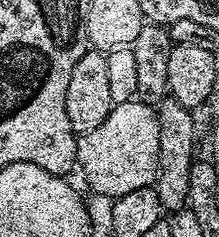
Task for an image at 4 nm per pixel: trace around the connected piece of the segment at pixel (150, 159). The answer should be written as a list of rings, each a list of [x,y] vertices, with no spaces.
[[[136,98],[126,103],[115,103],[107,121],[96,129],[84,132],[77,140],[76,166],[81,167],[85,183],[97,195],[106,195],[109,201],[123,197],[135,189],[153,187],[157,181],[159,161],[159,121],[157,112],[148,103]]]

